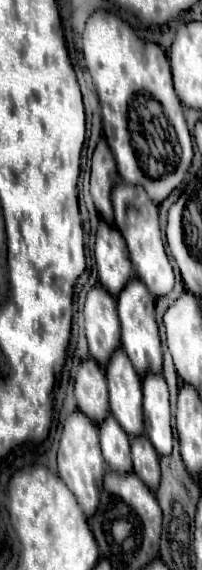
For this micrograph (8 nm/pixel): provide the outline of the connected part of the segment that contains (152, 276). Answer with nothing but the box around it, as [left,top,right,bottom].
[112,182,174,298]

